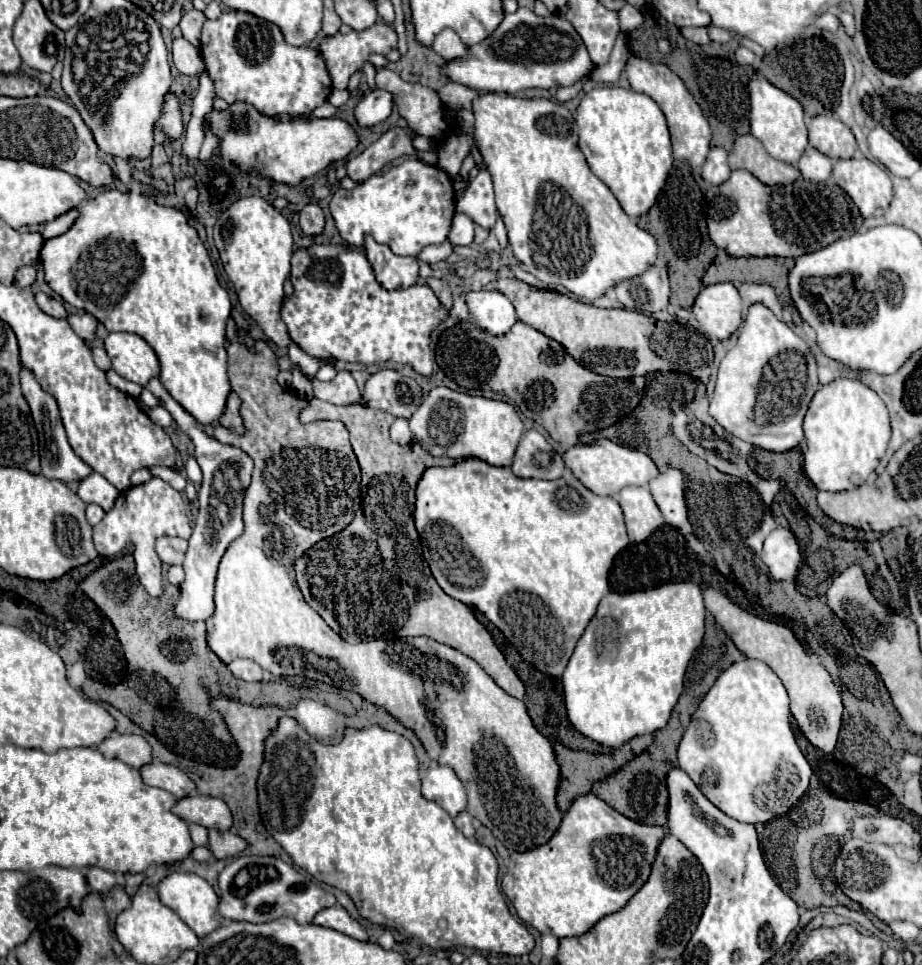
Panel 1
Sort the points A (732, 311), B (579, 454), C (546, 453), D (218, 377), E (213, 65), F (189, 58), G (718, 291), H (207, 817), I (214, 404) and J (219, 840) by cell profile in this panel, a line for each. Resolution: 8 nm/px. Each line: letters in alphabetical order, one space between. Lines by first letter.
A G
B
C
D I
E
F
H
J

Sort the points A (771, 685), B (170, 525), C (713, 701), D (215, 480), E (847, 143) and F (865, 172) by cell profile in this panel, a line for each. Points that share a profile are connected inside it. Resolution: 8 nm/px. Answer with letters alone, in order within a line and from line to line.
A C
B
D
E
F

